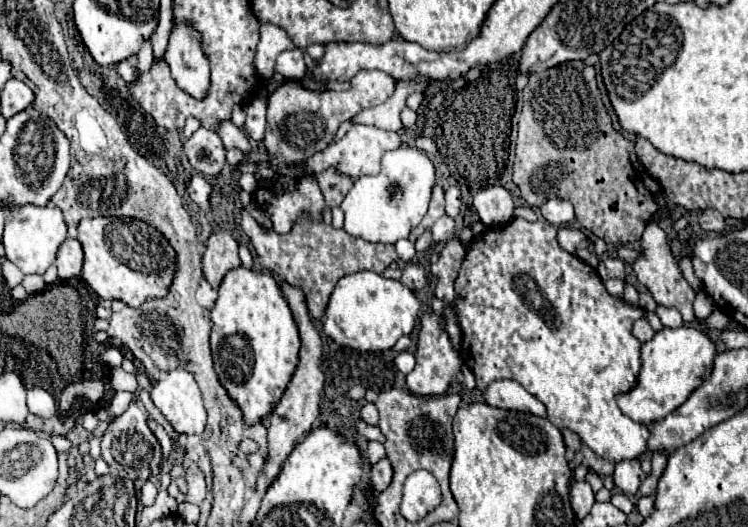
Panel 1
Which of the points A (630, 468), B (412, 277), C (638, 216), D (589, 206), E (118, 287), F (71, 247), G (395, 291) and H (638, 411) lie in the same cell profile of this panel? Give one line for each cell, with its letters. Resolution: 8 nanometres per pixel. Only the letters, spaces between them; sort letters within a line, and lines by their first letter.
A
B
C D
E
F
G
H

